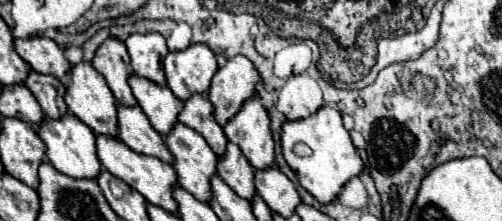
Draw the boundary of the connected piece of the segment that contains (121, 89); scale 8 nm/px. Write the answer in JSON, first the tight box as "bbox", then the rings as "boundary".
{"bbox":[92,39,136,107],"boundary":[[[118,39],[104,41],[98,47],[92,65],[106,79],[118,103],[124,103],[126,107],[136,107],[136,99],[132,99],[132,89],[128,87],[128,75],[132,75],[132,67],[126,45],[122,41]]]}

